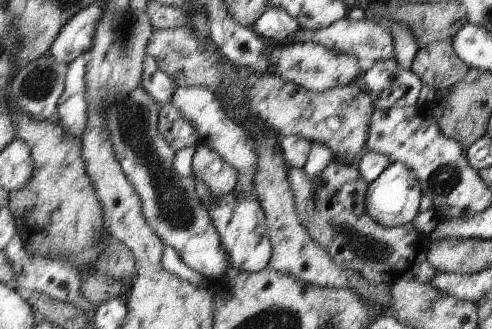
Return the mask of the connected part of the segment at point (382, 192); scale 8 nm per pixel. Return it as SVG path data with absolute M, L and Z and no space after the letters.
M390 163L368 186L364 202L366 213L384 227L400 227L411 224L419 213L420 200L423 196L416 173L404 163Z

